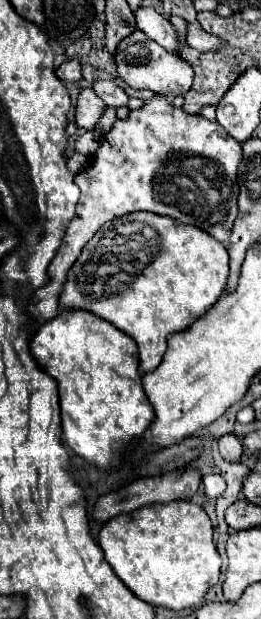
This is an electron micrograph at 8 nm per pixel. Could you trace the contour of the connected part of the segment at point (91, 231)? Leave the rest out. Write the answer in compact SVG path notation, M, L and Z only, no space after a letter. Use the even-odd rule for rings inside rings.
M155 96L151 100L143 100L143 106L139 110L131 110L127 118L117 118L113 130L103 134L99 142L99 150L93 154L93 160L89 160L89 166L75 174L75 184L81 190L77 212L73 220L69 222L63 242L51 260L47 274L49 282L41 288L37 288L27 304L27 334L29 338L37 332L41 324L55 318L59 314L59 294L63 292L63 282L67 280L67 270L75 264L79 258L83 246L95 236L95 232L109 220L115 220L123 214L147 210L163 216L171 216L177 222L199 226L219 242L227 244L233 222L237 218L237 166L241 162L241 144L233 140L219 122L209 122L203 116L189 116L183 108L175 108L167 96Z

